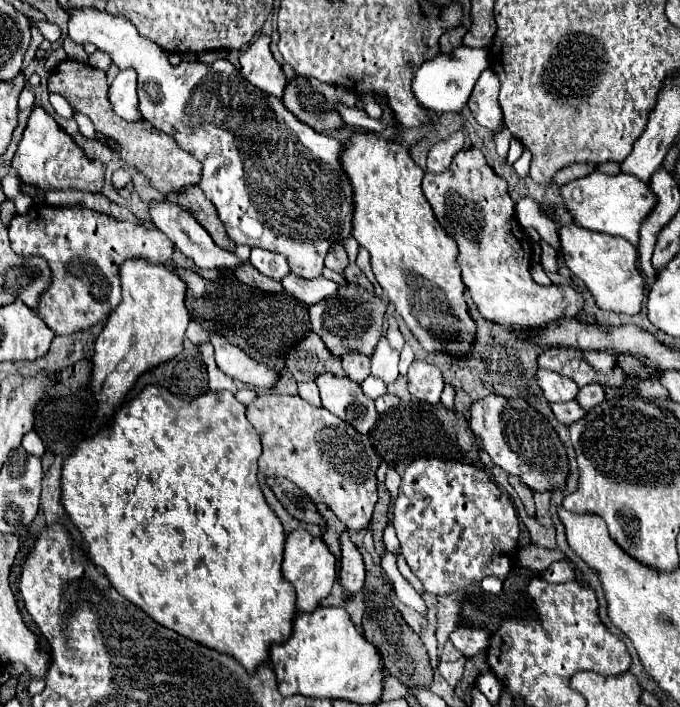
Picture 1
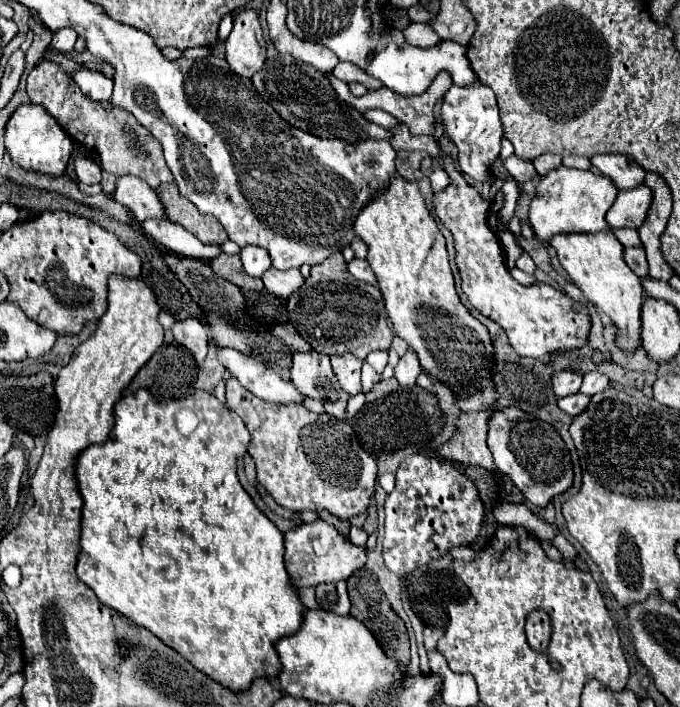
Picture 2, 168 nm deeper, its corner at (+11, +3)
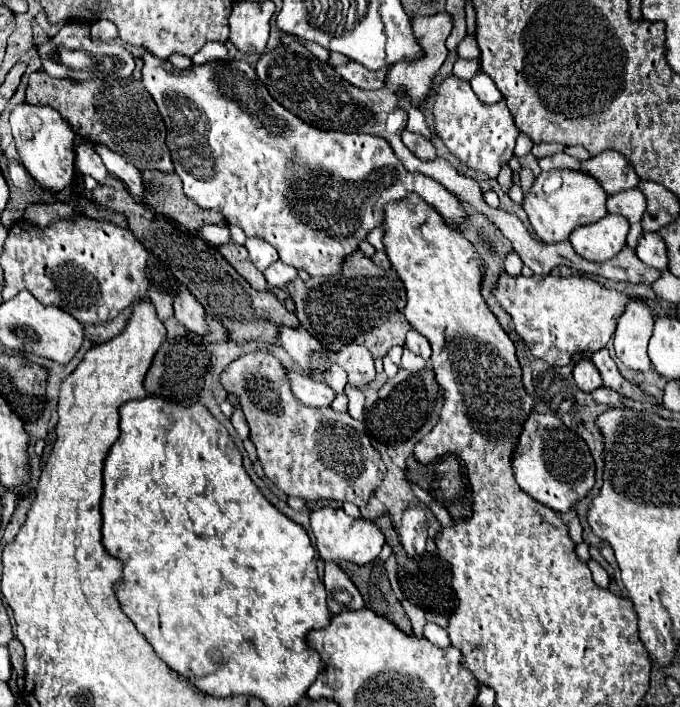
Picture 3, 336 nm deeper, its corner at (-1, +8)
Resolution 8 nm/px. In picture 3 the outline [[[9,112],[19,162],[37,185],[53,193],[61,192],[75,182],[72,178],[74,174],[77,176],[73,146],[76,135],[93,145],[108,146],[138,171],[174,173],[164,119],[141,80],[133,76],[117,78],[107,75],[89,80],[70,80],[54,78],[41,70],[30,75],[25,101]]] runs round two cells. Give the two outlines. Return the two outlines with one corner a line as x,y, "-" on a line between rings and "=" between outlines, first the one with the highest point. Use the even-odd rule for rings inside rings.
41,70
30,75
25,101
32,106
50,106
57,110
80,139
93,145
108,146
138,171
174,173
170,149
166,143
164,119
141,80
136,80
133,76
117,78
107,75
89,80
70,80
54,78
=
24,101
15,105
9,112
13,143
22,167
26,168
37,185
48,191
57,193
71,187
75,182
72,182
74,174
77,176
73,146
76,137
74,129
50,106
32,106

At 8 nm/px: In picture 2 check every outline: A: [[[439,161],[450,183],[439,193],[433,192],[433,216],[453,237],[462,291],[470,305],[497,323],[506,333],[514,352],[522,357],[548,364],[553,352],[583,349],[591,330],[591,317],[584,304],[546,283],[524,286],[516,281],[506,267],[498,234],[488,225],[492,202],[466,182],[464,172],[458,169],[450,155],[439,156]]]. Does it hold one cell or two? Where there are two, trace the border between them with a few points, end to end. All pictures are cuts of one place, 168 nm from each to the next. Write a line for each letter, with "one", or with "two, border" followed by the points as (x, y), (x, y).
A: one

